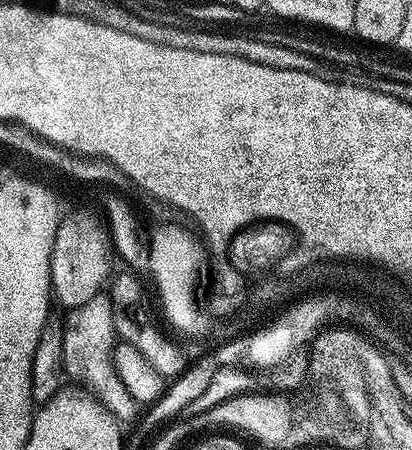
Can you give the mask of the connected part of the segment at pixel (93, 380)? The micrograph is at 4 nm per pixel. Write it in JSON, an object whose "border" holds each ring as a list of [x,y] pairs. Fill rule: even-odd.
{"border":[[[100,295],[89,299],[89,303],[81,303],[81,307],[70,310],[63,323],[63,368],[68,374],[80,377],[82,384],[98,397],[105,408],[120,423],[131,421],[135,417],[137,403],[129,391],[125,391],[125,383],[121,383],[121,375],[115,370],[115,347],[117,334],[115,330],[114,307],[110,296]]]}

